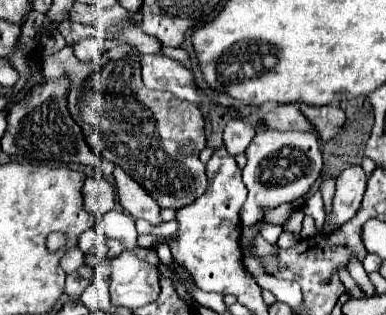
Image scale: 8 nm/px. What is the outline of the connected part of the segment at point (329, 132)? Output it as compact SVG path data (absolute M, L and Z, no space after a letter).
M299 104L299 108L307 116L307 120L315 126L315 130L323 142L331 140L345 122L345 112L331 104L323 106L323 108L311 108L307 104Z

